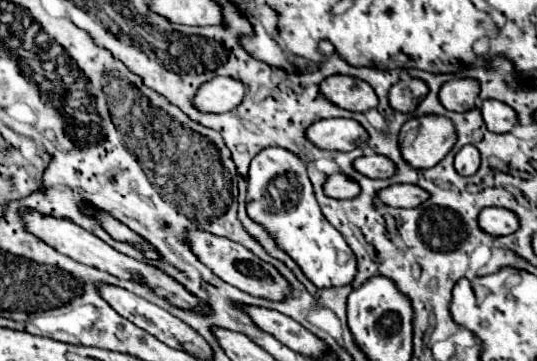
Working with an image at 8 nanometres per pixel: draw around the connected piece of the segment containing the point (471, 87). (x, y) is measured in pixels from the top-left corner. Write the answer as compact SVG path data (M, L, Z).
M453 79L443 85L439 91L439 99L449 111L471 111L475 109L475 101L479 97L479 81L477 79Z

